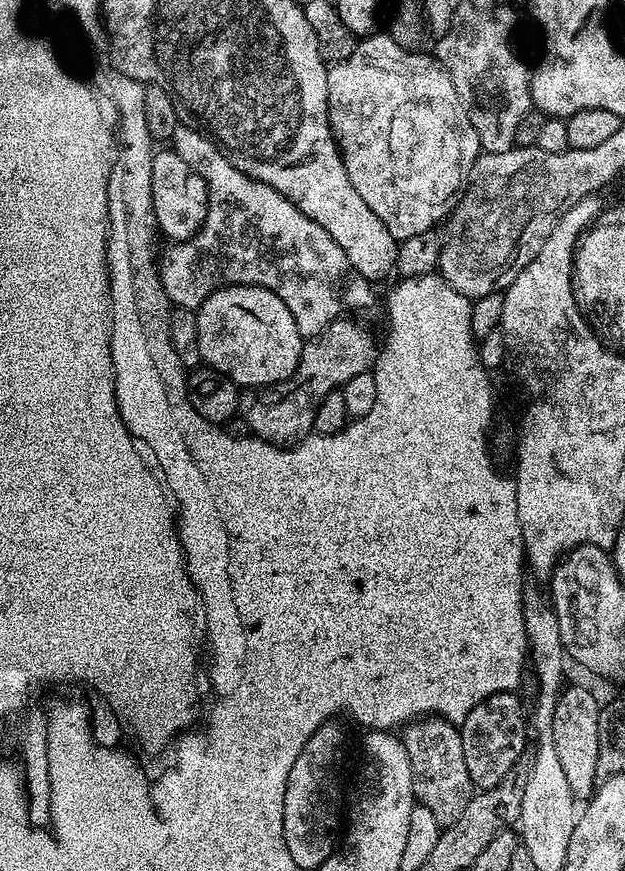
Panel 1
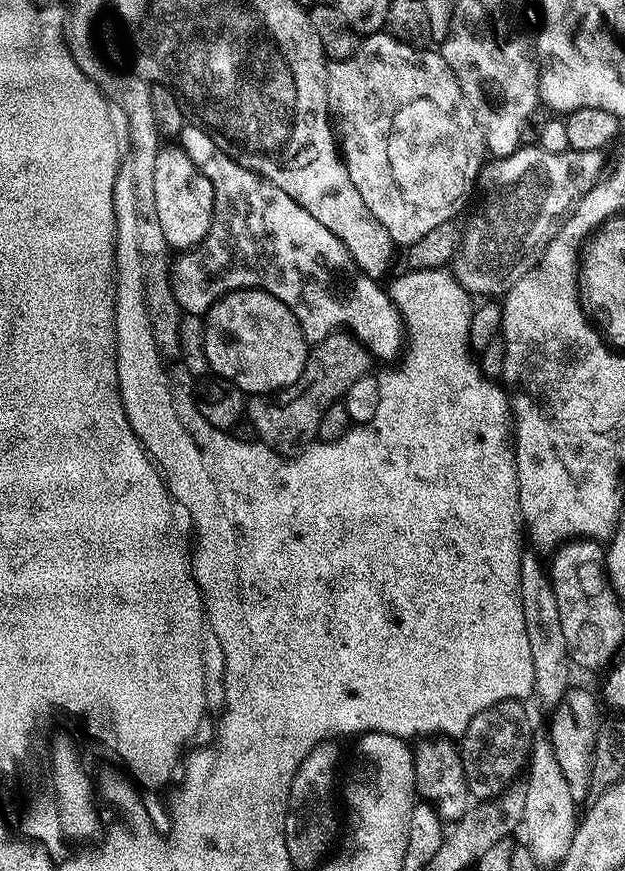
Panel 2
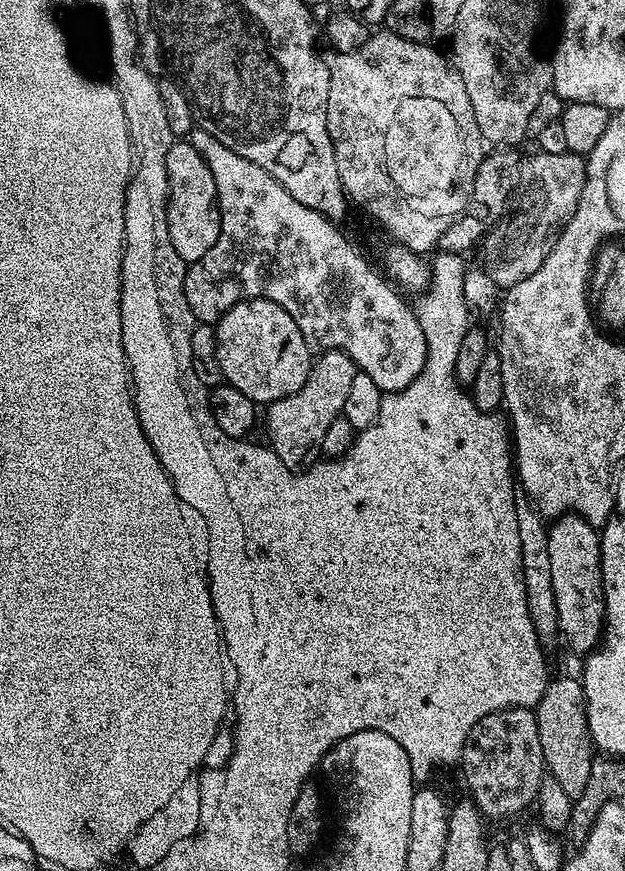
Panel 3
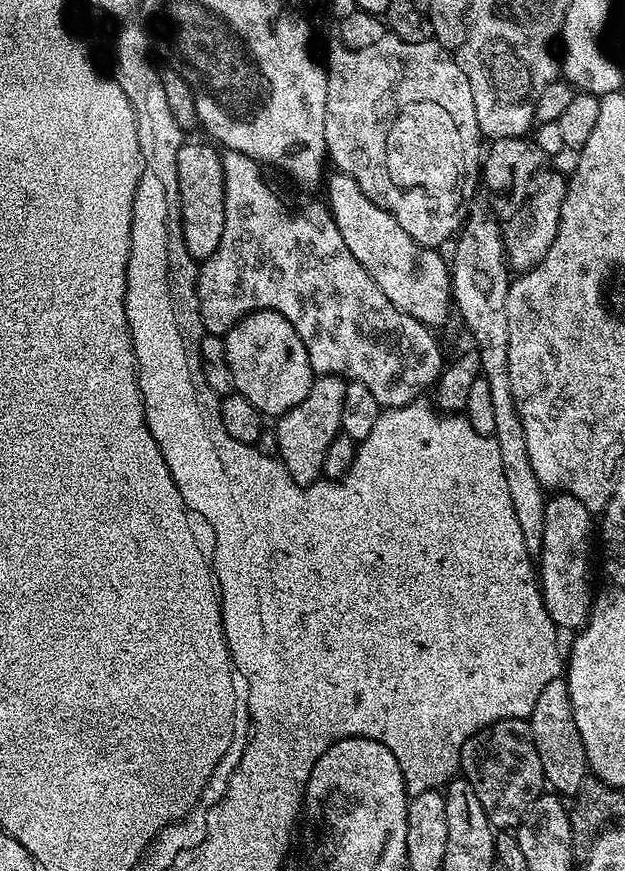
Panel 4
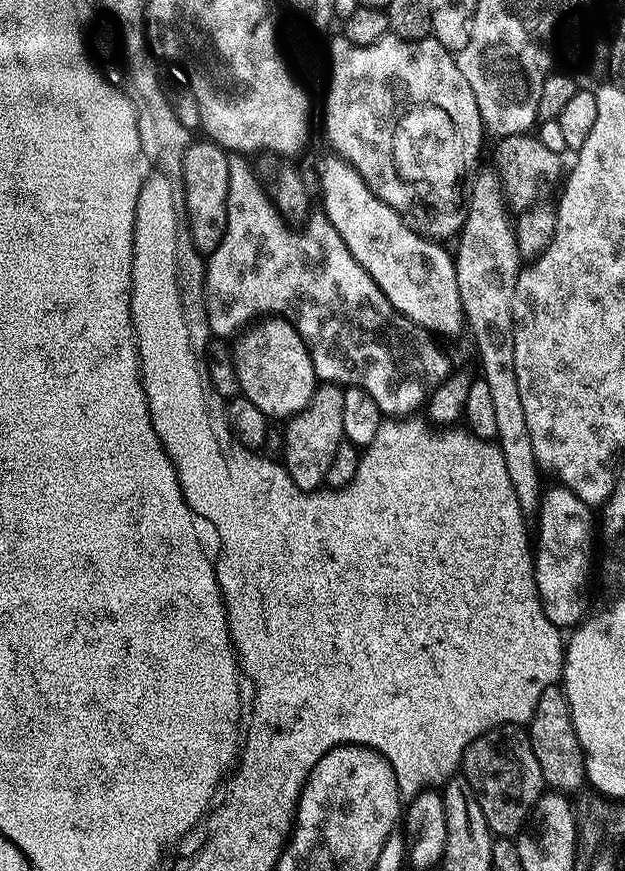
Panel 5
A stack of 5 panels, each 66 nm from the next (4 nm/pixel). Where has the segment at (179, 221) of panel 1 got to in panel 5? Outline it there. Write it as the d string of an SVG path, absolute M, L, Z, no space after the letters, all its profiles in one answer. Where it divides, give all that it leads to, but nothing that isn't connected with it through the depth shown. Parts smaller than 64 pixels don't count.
M209 140L193 141L181 160L182 196L190 238L202 254L217 248L226 228L226 198L229 192L229 153Z

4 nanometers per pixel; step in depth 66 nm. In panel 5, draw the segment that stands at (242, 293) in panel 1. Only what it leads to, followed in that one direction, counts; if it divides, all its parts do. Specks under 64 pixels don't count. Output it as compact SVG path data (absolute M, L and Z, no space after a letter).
M261 319L236 342L232 348L232 357L238 370L243 399L254 402L254 406L258 406L264 416L273 421L280 420L276 422L284 422L296 416L311 402L318 387L314 362L308 347L304 345L304 339L288 320Z

